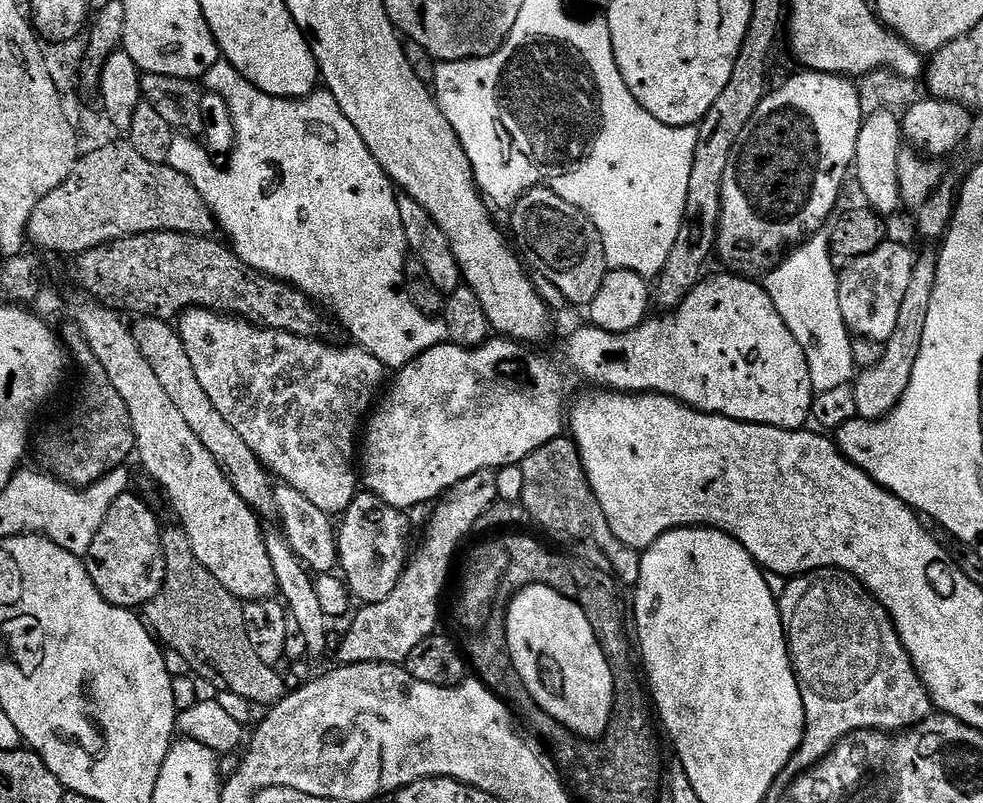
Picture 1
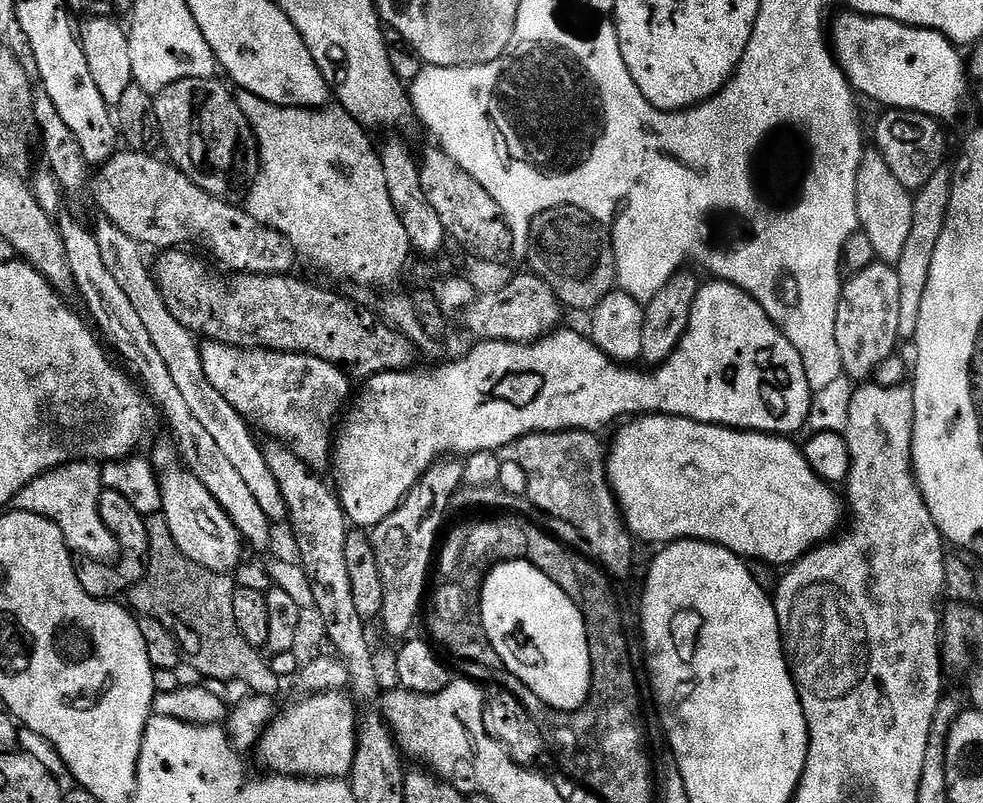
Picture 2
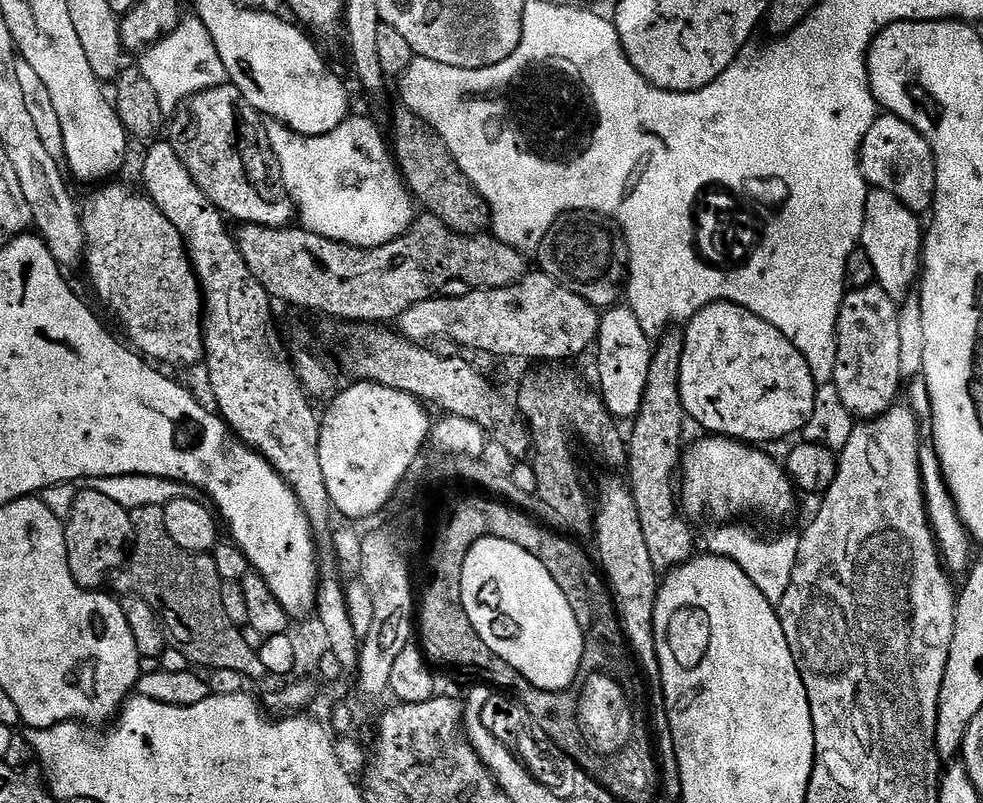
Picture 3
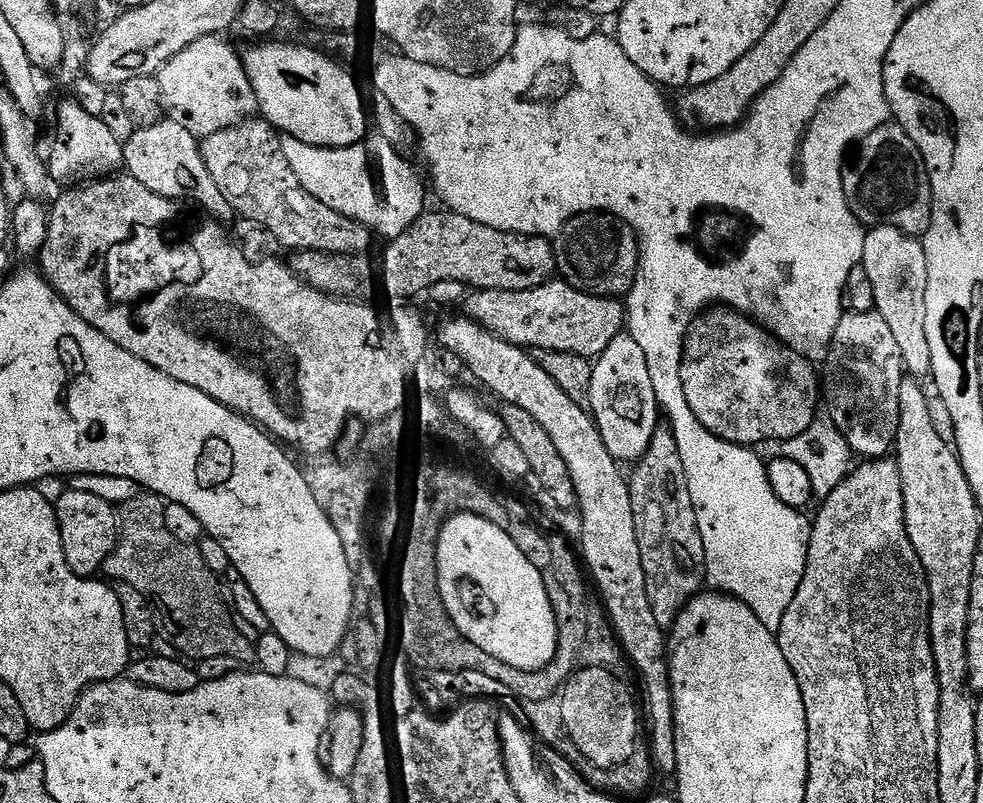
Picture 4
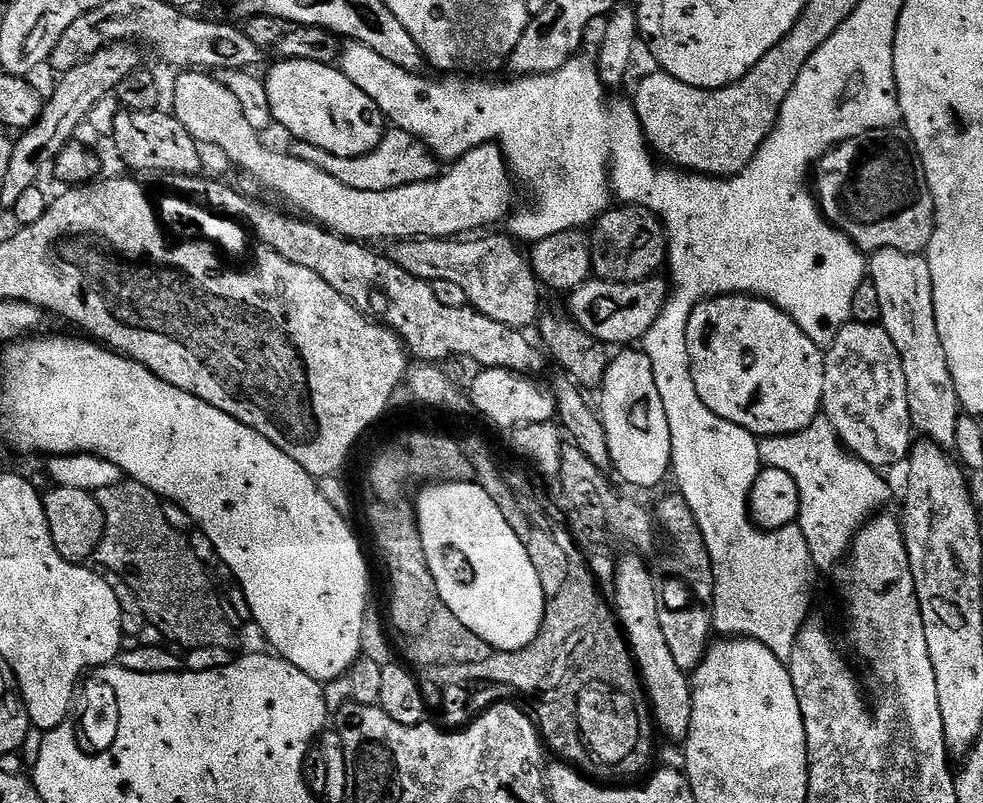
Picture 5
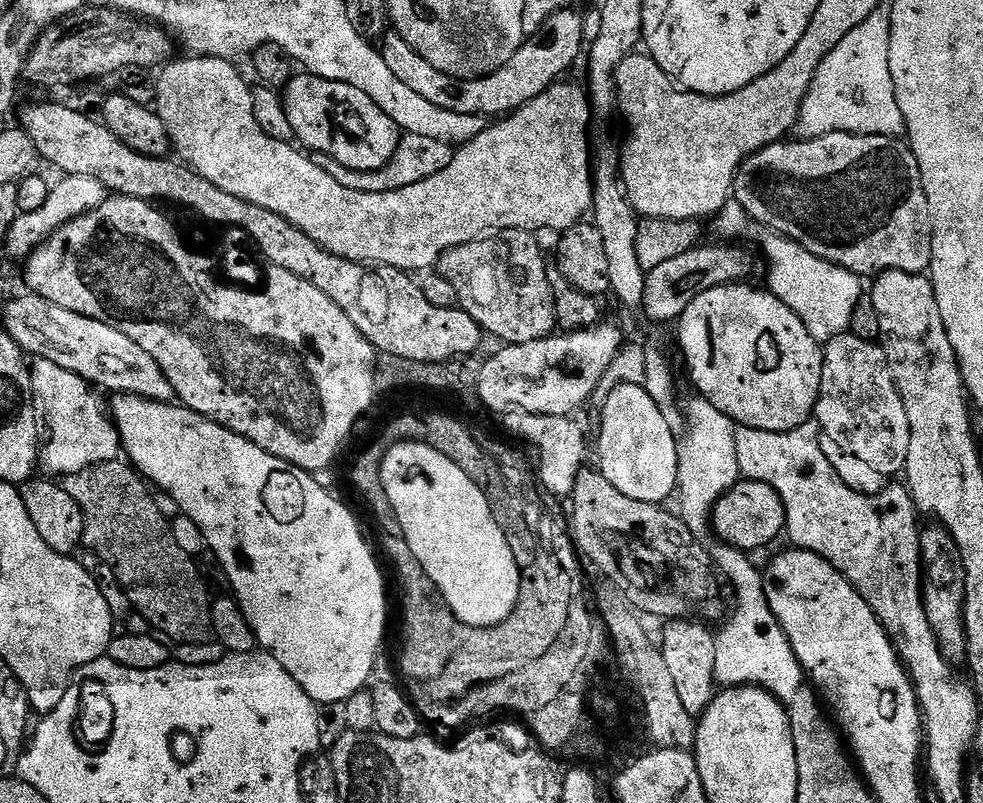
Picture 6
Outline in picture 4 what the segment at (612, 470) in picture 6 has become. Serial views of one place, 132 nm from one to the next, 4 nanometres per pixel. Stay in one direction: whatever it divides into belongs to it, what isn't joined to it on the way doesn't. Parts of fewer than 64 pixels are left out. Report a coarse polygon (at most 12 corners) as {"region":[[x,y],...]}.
{"region":[[631,334],[595,361],[591,407],[612,457],[643,459],[661,427]]}

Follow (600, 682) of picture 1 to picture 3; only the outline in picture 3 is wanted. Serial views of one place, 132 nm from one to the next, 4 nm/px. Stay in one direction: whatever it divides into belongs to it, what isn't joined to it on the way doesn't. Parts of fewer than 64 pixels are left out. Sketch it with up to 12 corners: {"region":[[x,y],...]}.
{"region":[[532,550],[464,553],[468,609],[543,692],[564,692],[580,632]]}

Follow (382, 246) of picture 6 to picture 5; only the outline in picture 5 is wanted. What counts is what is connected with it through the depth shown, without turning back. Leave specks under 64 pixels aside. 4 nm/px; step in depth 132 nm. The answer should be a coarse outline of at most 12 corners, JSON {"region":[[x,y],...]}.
{"region":[[184,70],[171,111],[345,240],[443,240],[513,211],[498,144],[448,173],[354,190],[260,144],[238,98]]}

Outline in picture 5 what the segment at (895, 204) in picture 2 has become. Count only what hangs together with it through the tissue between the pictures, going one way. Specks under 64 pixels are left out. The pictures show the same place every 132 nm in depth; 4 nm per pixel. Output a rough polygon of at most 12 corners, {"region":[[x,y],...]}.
{"region":[[883,248],[866,272],[902,358],[912,427],[945,450],[962,409],[928,261]]}

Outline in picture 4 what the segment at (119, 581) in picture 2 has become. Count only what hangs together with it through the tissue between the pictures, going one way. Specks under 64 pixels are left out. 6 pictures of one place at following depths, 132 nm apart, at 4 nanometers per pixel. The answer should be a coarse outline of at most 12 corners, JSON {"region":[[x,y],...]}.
{"region":[[69,487],[54,501],[72,572],[101,571],[120,541],[117,505]]}

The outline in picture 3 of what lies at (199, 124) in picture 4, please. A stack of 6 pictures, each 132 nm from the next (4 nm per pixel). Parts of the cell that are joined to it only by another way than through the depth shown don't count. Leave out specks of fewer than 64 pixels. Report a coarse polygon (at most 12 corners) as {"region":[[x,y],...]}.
{"region":[[181,19],[139,57],[158,106],[175,113],[229,83],[210,30]]}

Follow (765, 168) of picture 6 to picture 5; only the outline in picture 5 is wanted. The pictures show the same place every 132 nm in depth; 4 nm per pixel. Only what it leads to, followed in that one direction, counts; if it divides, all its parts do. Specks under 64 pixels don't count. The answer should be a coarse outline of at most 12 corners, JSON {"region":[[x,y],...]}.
{"region":[[907,135],[814,168],[824,219],[865,254],[920,254],[936,207]]}

